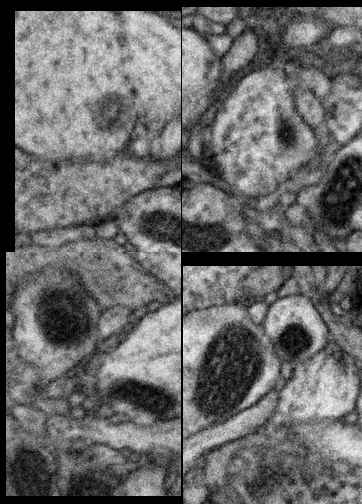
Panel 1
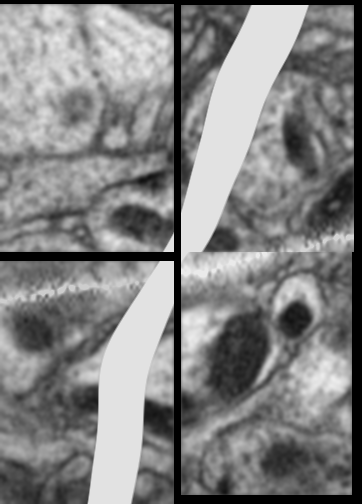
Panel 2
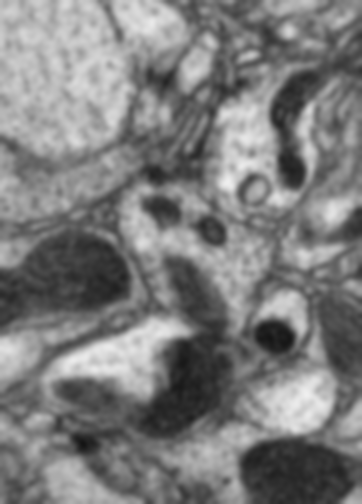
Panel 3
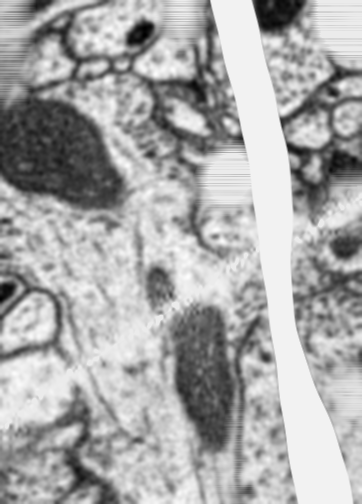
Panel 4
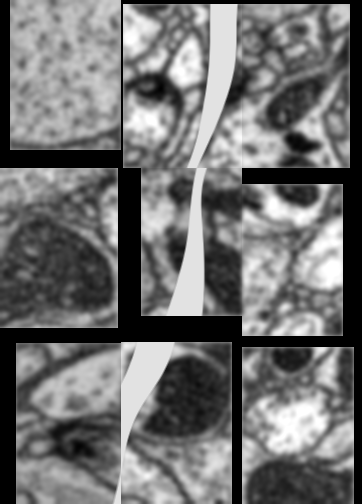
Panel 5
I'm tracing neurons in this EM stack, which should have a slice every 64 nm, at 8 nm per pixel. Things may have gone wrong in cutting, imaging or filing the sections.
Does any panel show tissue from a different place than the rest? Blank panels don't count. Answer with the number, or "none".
4

